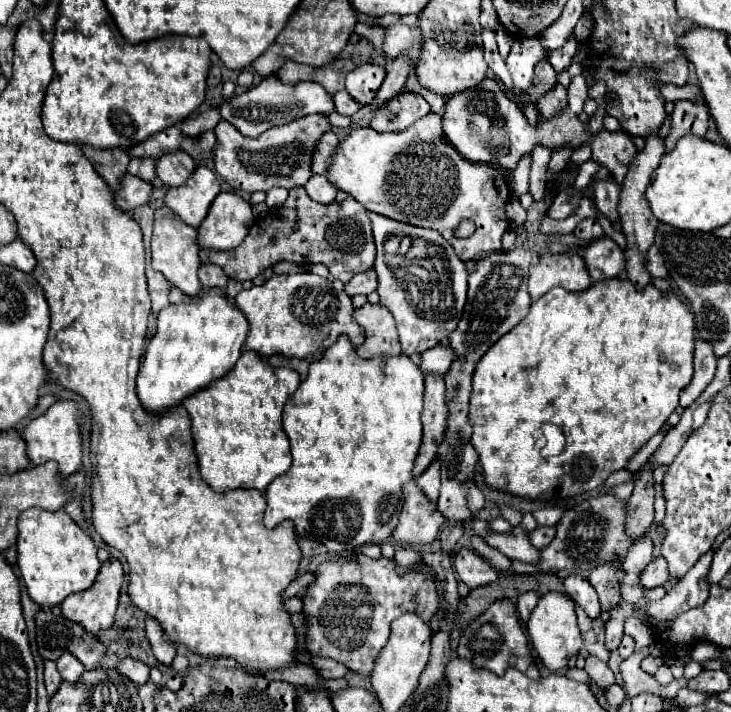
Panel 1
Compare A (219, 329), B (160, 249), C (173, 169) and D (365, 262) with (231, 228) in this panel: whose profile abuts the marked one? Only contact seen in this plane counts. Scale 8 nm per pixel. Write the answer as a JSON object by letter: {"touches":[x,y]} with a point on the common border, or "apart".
{"A":"apart","B":{"touches":[196,238]},"C":"apart","D":{"touches":[232,248]}}

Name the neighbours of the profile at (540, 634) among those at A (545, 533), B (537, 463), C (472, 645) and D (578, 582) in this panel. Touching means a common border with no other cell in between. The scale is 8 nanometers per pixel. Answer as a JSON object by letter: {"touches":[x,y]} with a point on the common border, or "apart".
{"A":"apart","B":"apart","C":{"touches":[527,636]},"D":{"touches":[571,599]}}

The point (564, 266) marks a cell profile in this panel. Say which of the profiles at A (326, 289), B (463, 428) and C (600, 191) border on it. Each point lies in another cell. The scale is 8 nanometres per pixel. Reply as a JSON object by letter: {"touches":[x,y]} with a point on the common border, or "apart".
{"A":"apart","B":{"touches":[527,279]},"C":"apart"}

